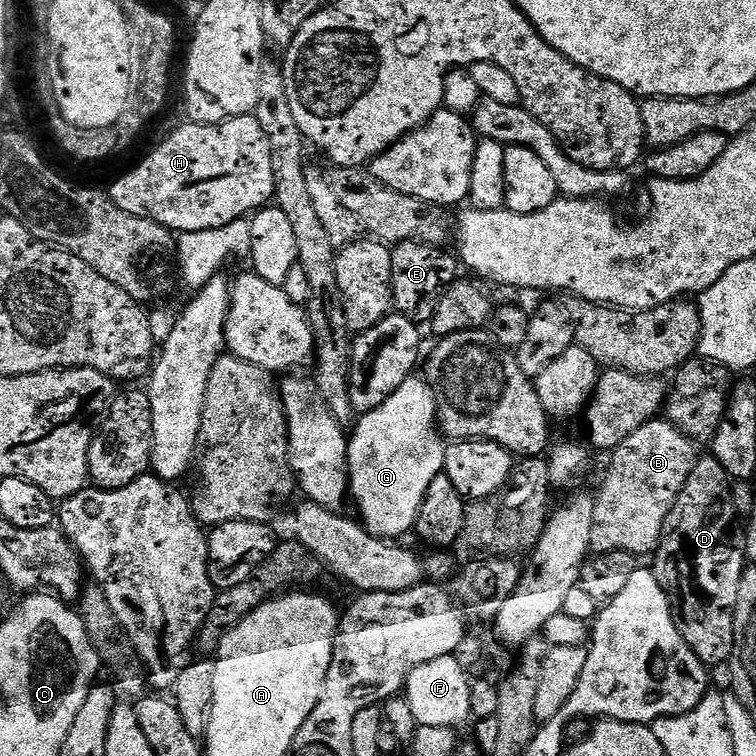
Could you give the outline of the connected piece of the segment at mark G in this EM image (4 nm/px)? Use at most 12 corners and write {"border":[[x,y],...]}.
{"border":[[419,375],[350,436],[350,492],[373,536],[415,529],[442,474]]}

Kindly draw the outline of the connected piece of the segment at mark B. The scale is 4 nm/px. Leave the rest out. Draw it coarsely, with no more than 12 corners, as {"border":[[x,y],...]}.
{"border":[[666,418],[612,449],[593,553],[655,553],[698,459]]}

